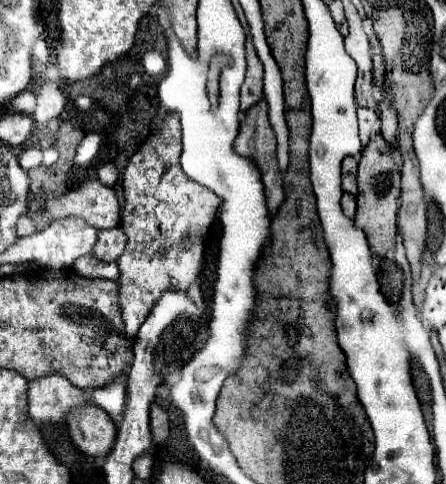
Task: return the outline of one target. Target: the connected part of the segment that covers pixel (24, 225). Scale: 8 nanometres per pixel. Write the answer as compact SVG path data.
M22 215L20 221L18 221L18 235L24 237L24 235L32 235L32 233L36 233L34 221L28 215Z

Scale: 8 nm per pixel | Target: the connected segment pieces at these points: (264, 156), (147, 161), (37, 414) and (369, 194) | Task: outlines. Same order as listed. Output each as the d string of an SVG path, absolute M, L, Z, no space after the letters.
M260 99L256 105L252 105L246 113L244 119L240 123L240 131L236 135L234 141L234 149L236 153L250 157L256 161L260 173L262 173L262 183L266 189L266 197L268 197L268 209L272 215L276 215L278 205L284 201L284 189L282 189L282 173L278 169L278 159L276 159L276 135L272 131L272 125L268 123L268 107L264 107L264 99Z
M166 113L154 133L130 157L122 181L122 229L128 235L128 245L118 259L118 285L126 333L134 337L162 291L172 287L186 293L200 277L204 269L204 239L220 211L220 197L184 175L180 167L180 117L176 113Z
M48 375L42 379L32 379L30 387L28 387L28 413L34 419L36 427L44 425L44 423L64 423L66 413L76 407L76 405L84 405L88 403L86 395L82 389L76 389L66 377L62 375Z
M376 135L366 149L362 151L362 159L358 163L358 211L354 225L366 233L366 239L370 243L372 255L384 259L388 251L394 249L394 237L396 237L396 211L398 211L398 197L400 197L400 169L402 169L402 157L398 149L392 149L382 135Z

